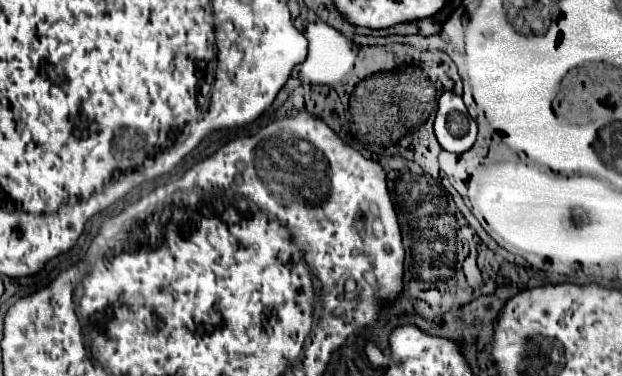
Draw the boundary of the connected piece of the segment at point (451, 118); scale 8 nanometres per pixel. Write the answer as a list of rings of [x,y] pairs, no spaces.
[[[445,90],[439,98],[435,116],[435,136],[441,148],[461,154],[475,144],[477,124],[469,116],[463,98],[453,90]]]

